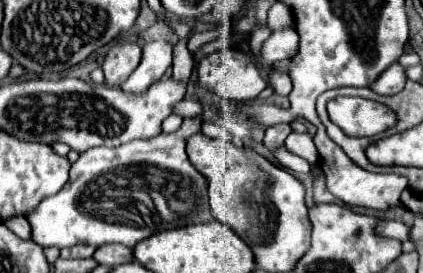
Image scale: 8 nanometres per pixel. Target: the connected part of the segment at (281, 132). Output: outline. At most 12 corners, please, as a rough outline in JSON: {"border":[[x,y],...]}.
{"border":[[289,124],[268,127],[263,144],[273,151],[292,132]]}

